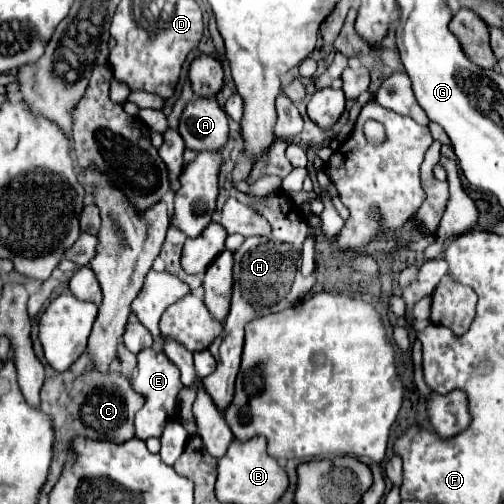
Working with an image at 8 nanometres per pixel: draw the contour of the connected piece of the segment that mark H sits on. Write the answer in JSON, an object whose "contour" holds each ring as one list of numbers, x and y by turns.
{"contour":[[276,189,262,199,264,203,250,203,250,207,268,219,272,233,270,237,246,237,244,243,234,251,234,287,230,313,224,321,222,335,208,349,216,359,216,371,204,379,204,389,210,393,220,411,230,405,234,395,234,379,238,375,240,353,244,345,244,325,256,317,278,313,300,303,314,285,314,279,304,279,300,273,302,243,310,233,300,207,290,201,282,189]]}

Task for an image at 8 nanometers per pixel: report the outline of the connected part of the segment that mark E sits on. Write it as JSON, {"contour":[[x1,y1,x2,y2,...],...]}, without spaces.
{"contour":[[144,349,138,353,138,371,136,377,132,379,132,387,136,393,140,393,144,397,144,407,136,413,136,437,146,441,148,437,160,437,162,429,168,421,172,421,176,407,178,407,178,393,182,391,182,383,180,383,180,371,176,369,176,365,172,365,172,361,168,361,168,357,156,349]]}

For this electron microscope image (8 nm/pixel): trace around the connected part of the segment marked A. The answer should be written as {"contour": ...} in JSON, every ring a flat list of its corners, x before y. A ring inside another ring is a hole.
{"contour":[[216,97,192,99,180,117,180,135,186,149,222,149,228,139,228,115,220,109]]}

